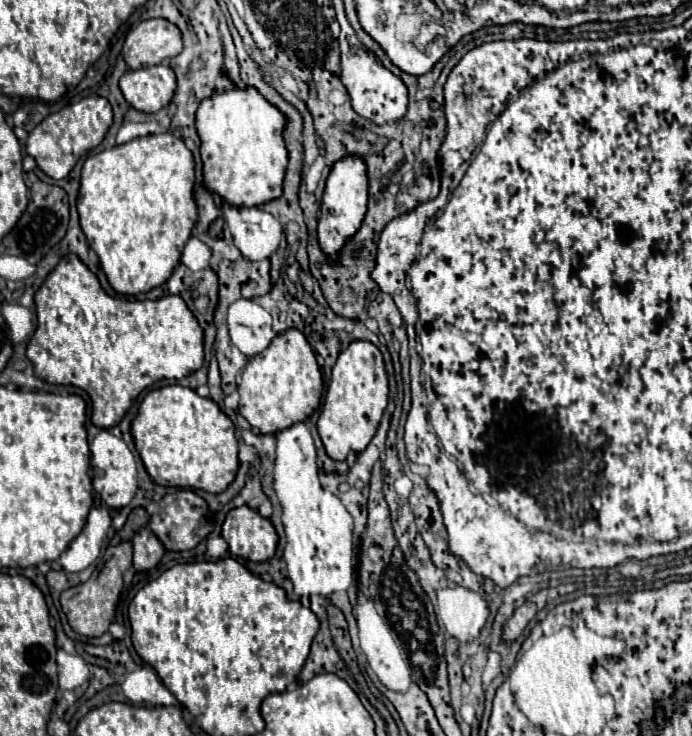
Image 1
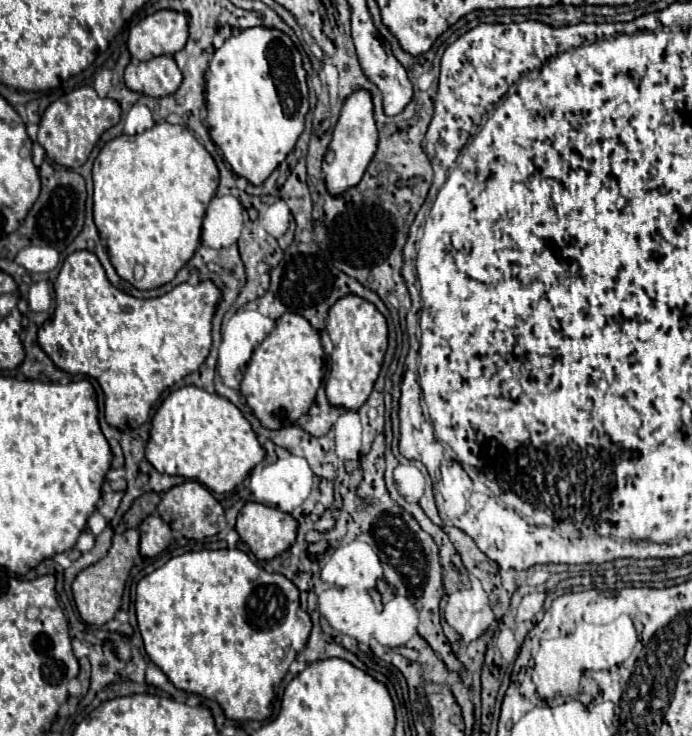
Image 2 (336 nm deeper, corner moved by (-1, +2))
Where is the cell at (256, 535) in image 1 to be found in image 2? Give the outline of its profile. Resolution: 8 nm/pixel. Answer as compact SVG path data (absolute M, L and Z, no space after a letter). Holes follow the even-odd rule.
M247 503L237 515L235 529L257 559L269 561L293 545L297 521L275 507Z

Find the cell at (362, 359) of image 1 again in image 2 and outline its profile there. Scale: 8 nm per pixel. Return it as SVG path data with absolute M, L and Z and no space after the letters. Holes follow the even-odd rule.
M347 295L339 299L327 317L327 333L333 343L331 373L327 379L327 399L333 407L347 411L359 411L359 407L371 395L371 387L381 371L381 363L387 351L387 323L385 317L361 297Z

